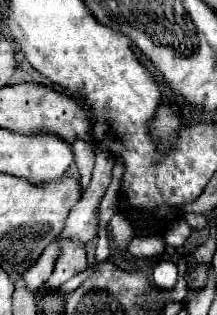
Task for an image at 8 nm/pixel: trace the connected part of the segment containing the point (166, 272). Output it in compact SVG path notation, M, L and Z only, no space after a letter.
M158 262L158 266L154 268L154 284L158 288L166 288L170 290L174 284L176 284L176 276L178 276L178 270L176 270L176 264L174 262Z

